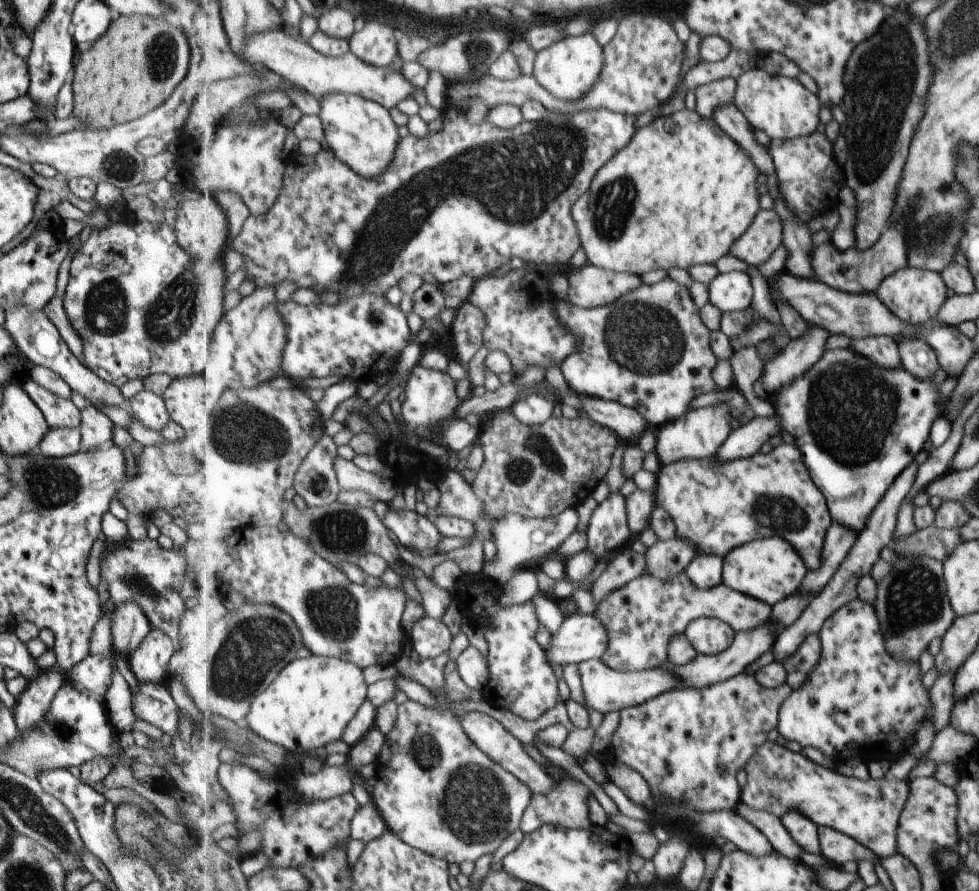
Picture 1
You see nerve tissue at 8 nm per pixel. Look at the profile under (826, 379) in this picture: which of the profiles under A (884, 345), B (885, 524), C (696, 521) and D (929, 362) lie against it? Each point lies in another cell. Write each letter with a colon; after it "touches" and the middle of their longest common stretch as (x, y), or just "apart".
A: touches (871, 361)
B: touches (881, 499)
C: touches (815, 482)
D: touches (913, 375)

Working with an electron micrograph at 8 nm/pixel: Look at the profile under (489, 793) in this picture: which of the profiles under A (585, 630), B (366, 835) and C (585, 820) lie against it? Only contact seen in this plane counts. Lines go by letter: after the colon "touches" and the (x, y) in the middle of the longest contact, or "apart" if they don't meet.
A: apart
B: touches (381, 813)
C: touches (523, 816)

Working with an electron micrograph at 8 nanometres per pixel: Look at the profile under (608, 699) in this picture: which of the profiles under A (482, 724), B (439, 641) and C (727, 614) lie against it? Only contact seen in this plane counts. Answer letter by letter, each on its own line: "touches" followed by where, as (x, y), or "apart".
A: apart
B: apart
C: touches (627, 670)

